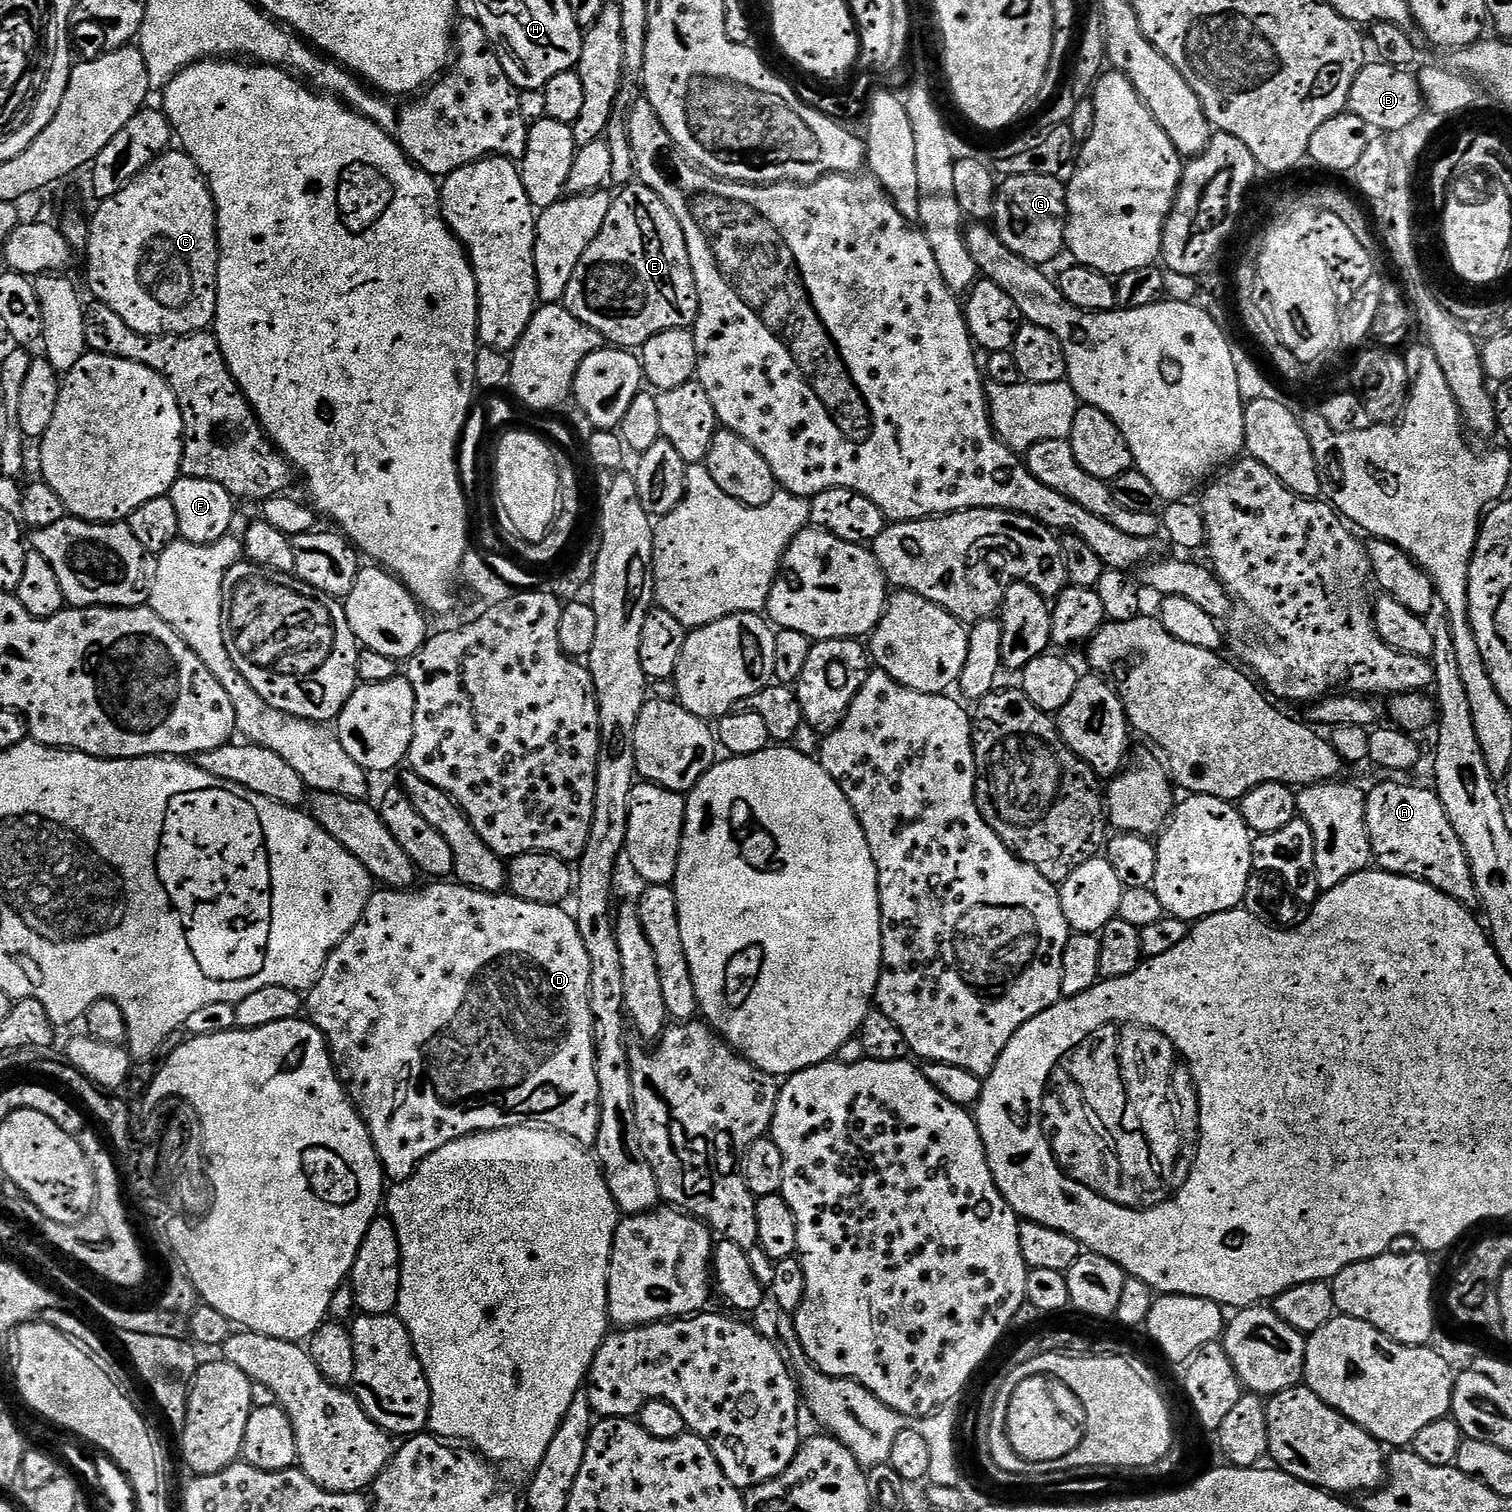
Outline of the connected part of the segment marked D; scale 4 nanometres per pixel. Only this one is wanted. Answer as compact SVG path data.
M432 882L432 885L430 885L430 886L429 886L429 888L420 888L420 889L419 889L419 888L420 888L420 887L417 887L417 888L416 888L416 889L415 889L415 890L381 890L381 891L382 891L382 892L380 892L380 890L376 890L376 891L373 891L373 894L372 894L372 896L371 896L371 898L369 898L369 900L368 900L368 905L367 905L367 906L366 906L366 910L365 910L365 911L364 911L364 913L363 913L363 914L362 914L362 918L361 918L361 919L360 919L360 921L358 921L358 923L357 923L357 924L355 924L355 926L353 926L353 928L352 928L352 929L351 929L351 930L350 930L350 934L346 934L346 938L342 938L342 942L341 942L341 943L340 943L340 945L339 945L339 946L337 946L337 947L336 947L336 948L335 948L335 950L334 950L334 951L332 951L332 953L331 953L331 954L330 954L330 958L329 958L329 959L328 959L328 961L327 961L327 962L326 962L326 966L325 966L325 967L324 967L324 969L323 969L323 970L322 970L322 974L321 974L321 975L320 975L320 977L318 977L318 979L317 979L317 980L316 980L316 984L315 984L315 986L313 986L313 988L311 988L311 990L310 990L310 991L309 991L309 992L308 992L308 993L307 993L307 996L306 996L306 1012L307 1012L307 1015L308 1015L308 1016L309 1016L309 1017L310 1017L310 1019L311 1019L311 1022L312 1022L312 1025L313 1025L313 1026L314 1026L314 1027L316 1027L316 1028L317 1028L317 1030L318 1030L318 1031L319 1031L319 1032L320 1032L320 1033L322 1033L322 1035L324 1035L324 1038L325 1038L325 1040L327 1040L327 1042L328 1042L328 1046L329 1046L329 1049L330 1049L330 1051L331 1051L331 1054L332 1054L332 1062L333 1062L333 1064L335 1064L335 1066L336 1066L336 1070L337 1070L337 1073L338 1073L338 1075L339 1075L339 1077L340 1077L340 1080L341 1080L341 1081L342 1081L342 1083L344 1083L344 1091L345 1091L345 1092L347 1092L347 1094L348 1094L348 1098L349 1098L349 1100L351 1100L351 1101L352 1101L352 1103L353 1103L353 1104L355 1104L355 1105L356 1105L356 1111L357 1111L357 1112L359 1112L359 1113L360 1113L360 1117L362 1117L362 1118L363 1118L363 1119L364 1119L364 1124L365 1124L365 1125L366 1125L366 1126L367 1126L367 1128L368 1128L368 1133L369 1133L369 1134L370 1134L370 1135L372 1135L372 1141L373 1141L373 1142L374 1142L374 1146L375 1146L375 1147L376 1147L376 1153L377 1153L377 1154L379 1154L379 1155L380 1155L380 1163L381 1163L381 1164L383 1164L383 1166L384 1166L384 1170L385 1170L385 1173L386 1173L386 1176L387 1176L387 1179L388 1179L388 1180L389 1180L389 1181L392 1181L392 1182L399 1182L399 1181L401 1181L401 1180L405 1180L405 1178L406 1178L406 1177L408 1177L408 1176L413 1176L413 1175L414 1175L414 1174L415 1174L415 1173L416 1173L416 1167L417 1167L417 1166L419 1166L419 1165L420 1165L420 1164L421 1164L421 1163L422 1163L422 1162L423 1162L423 1160L424 1160L424 1159L425 1159L425 1158L427 1158L427 1157L428 1157L428 1156L429 1156L429 1155L430 1155L430 1154L434 1154L434 1153L435 1153L435 1152L437 1152L437 1151L438 1151L438 1150L442 1150L442 1146L446 1146L446 1145L447 1145L447 1144L449 1144L449 1143L450 1143L450 1142L454 1142L454 1141L455 1141L455 1140L460 1140L460 1139L461 1139L461 1138L462 1138L462 1137L463 1137L463 1136L472 1136L472 1135L473 1135L473 1134L475 1134L475 1133L476 1133L476 1132L497 1132L497 1131L498 1131L498 1130L502 1130L502 1129L503 1129L503 1128L527 1128L527 1127L529 1127L529 1126L539 1126L539 1127L541 1127L541 1128L547 1128L547 1129L549 1129L549 1130L551 1130L551 1131L553 1131L553 1132L561 1132L561 1134L562 1134L562 1135L564 1135L564 1136L570 1136L570 1137L572 1137L572 1139L573 1139L573 1140L575 1140L575 1141L576 1141L576 1143L577 1143L577 1144L579 1144L579 1145L581 1145L581 1146L592 1146L592 1145L595 1145L595 1142L596 1142L596 1135L598 1135L598 1134L599 1134L599 1133L600 1133L600 1086L599 1086L599 1082L598 1082L598 1070L597 1070L597 1069L596 1069L596 1039L595 1039L595 1038L594 1038L594 1018L593 1018L593 1017L592 1017L592 1006L591 1006L591 1002L590 1002L590 988L591 988L591 986L590 986L590 976L591 976L591 974L592 974L592 959L591 959L591 958L590 958L590 954L589 954L589 953L588 953L588 951L587 951L587 950L586 950L586 942L584 942L584 941L583 941L583 940L582 940L582 934L581 934L581 933L580 933L580 931L579 931L579 930L578 930L578 926L577 926L577 925L576 925L576 918L575 918L575 915L573 915L573 913L572 913L572 912L571 912L571 911L568 911L568 912L563 912L563 911L564 911L564 910L565 910L565 909L564 909L564 908L563 908L563 907L560 907L560 906L557 906L557 905L554 905L554 904L539 904L539 903L538 903L538 902L526 902L526 901L525 901L525 900L520 900L520 899L519 899L519 898L517 898L517 896L513 896L513 895L511 895L511 894L497 894L497 893L494 893L494 892L479 892L479 891L478 891L478 890L474 890L474 889L473 889L473 888L467 888L467 886L465 886L465 885L464 885L464 884L461 884L461 883L459 883L459 882Z

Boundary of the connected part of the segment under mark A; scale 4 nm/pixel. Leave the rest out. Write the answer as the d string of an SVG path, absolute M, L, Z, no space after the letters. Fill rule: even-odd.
M1388 778L1385 784L1376 784L1366 792L1366 826L1372 847L1372 859L1381 872L1393 872L1399 876L1409 876L1426 882L1442 894L1450 894L1458 902L1472 906L1477 903L1476 883L1466 858L1466 850L1450 826L1450 818L1442 806L1440 797L1431 787L1415 788L1412 784L1395 784L1395 779Z

